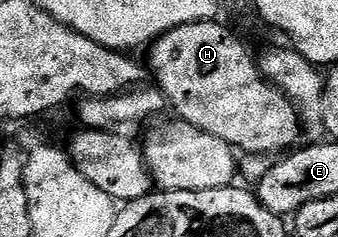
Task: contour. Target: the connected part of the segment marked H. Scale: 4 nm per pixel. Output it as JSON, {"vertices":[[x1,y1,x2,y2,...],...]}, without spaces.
{"vertices":[[204,21,175,27,150,44,150,51,149,71,153,76,154,86,162,91,170,110,172,112,175,110,179,114,176,116,182,122,201,129,201,133,209,133,209,137,225,141,233,149,240,152,243,150,247,155,271,157,274,151,290,152,300,142,299,108,267,80,259,70,256,56,254,54,251,56,250,49,229,28,222,27,219,21]]}

